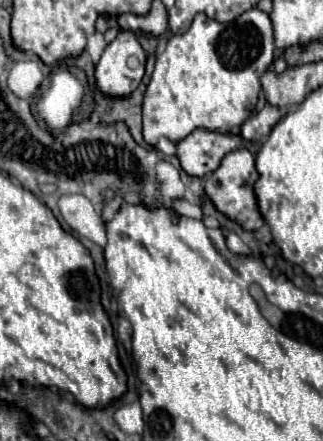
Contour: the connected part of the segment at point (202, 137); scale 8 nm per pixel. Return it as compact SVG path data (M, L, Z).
M195 129L189 137L177 143L177 157L187 175L205 177L219 167L227 153L239 149L241 145L243 137L239 137L239 133Z

